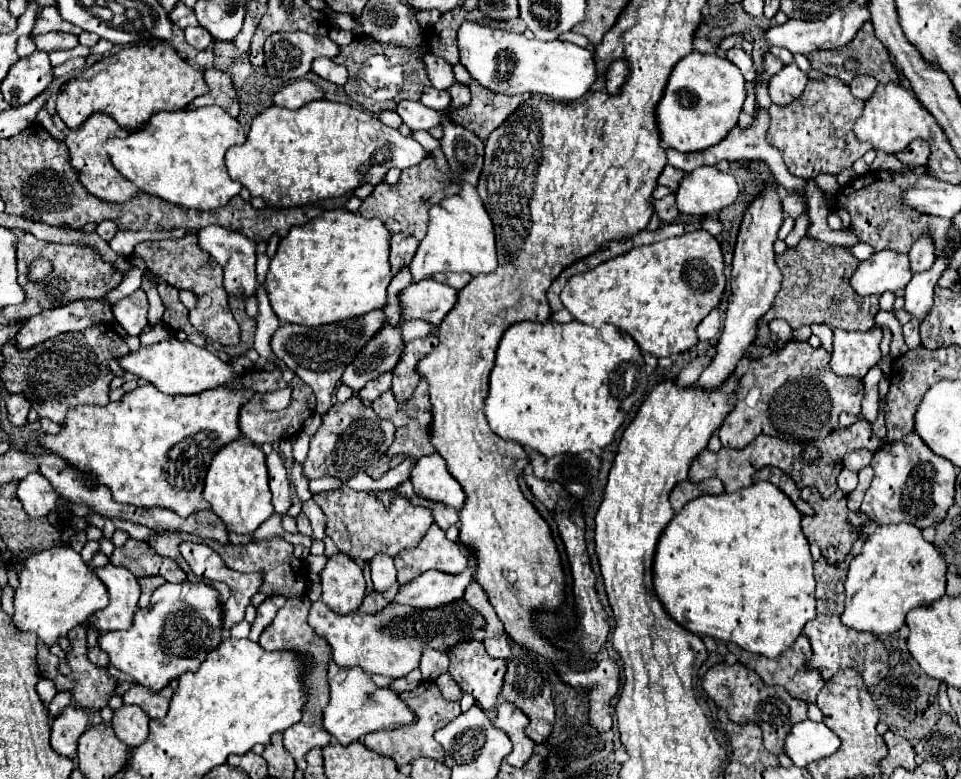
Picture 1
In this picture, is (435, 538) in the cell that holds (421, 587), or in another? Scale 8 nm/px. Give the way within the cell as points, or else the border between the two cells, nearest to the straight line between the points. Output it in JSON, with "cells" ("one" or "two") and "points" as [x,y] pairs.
{"cells":"two","points":[[400,587],[412,583],[412,580],[415,580],[420,574],[428,570],[446,574],[460,574],[468,565],[467,552]]}

